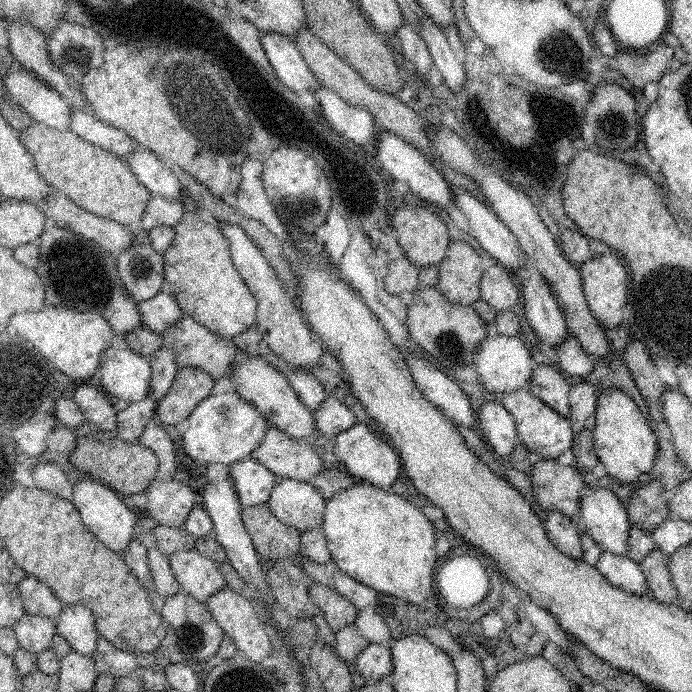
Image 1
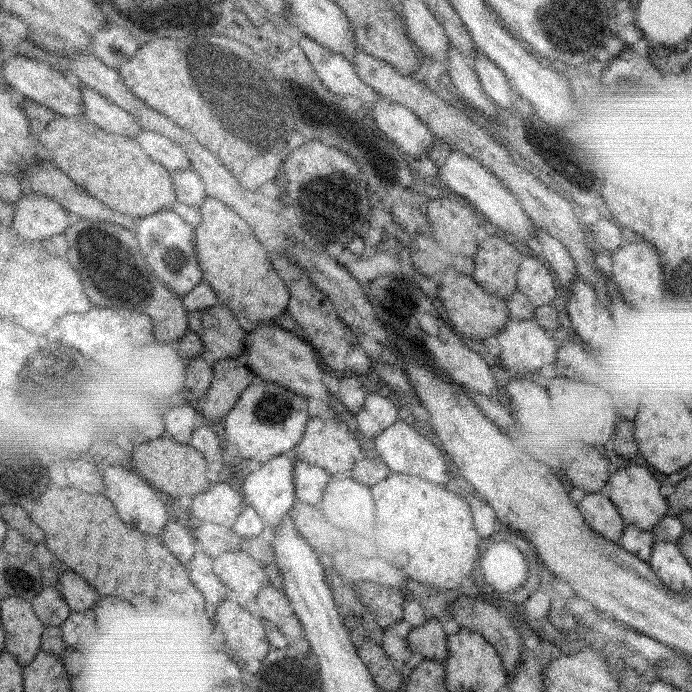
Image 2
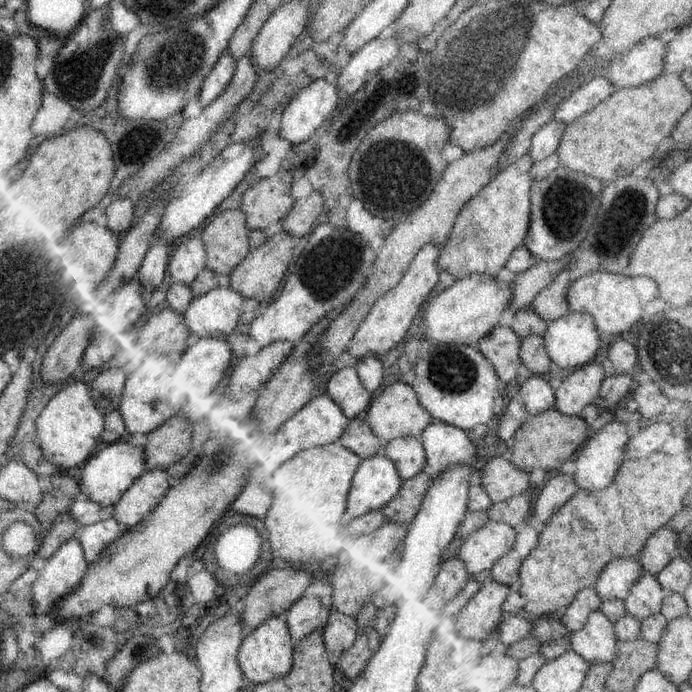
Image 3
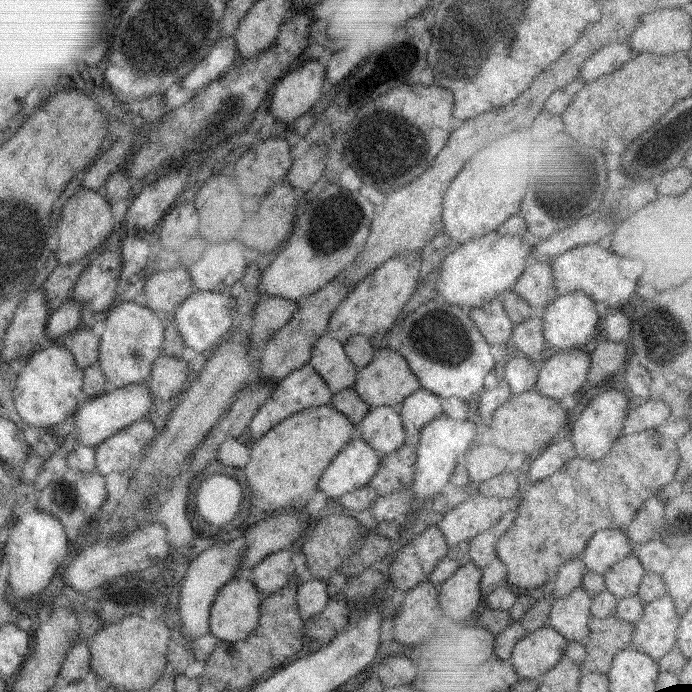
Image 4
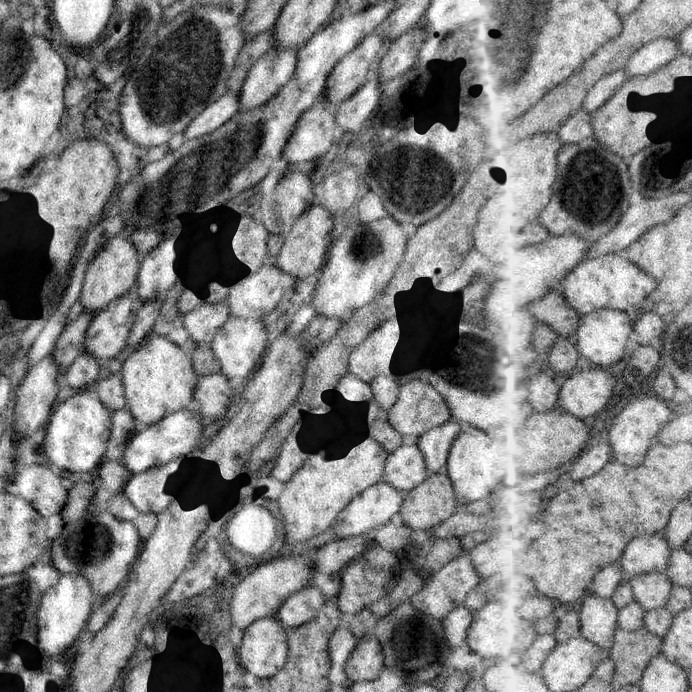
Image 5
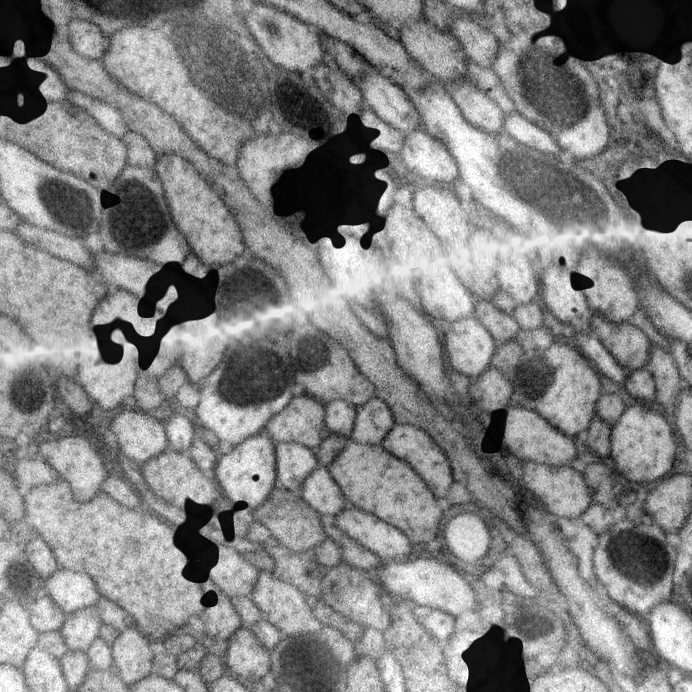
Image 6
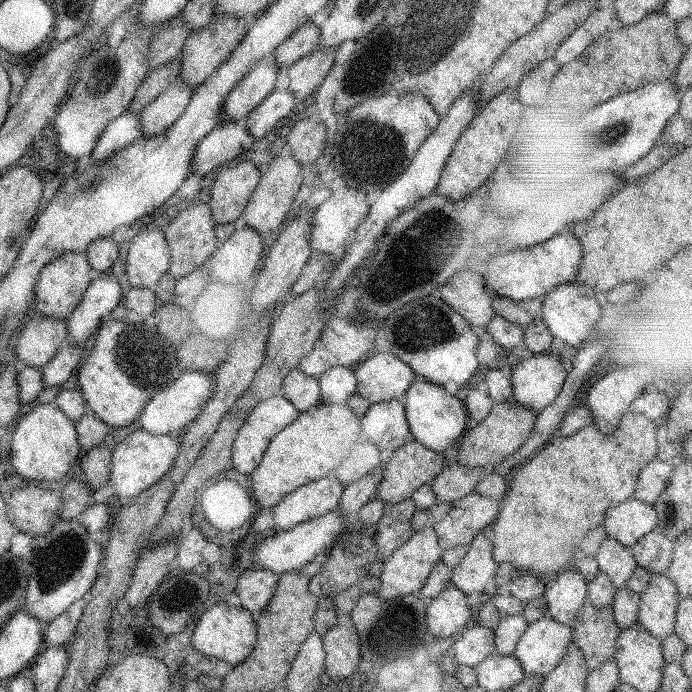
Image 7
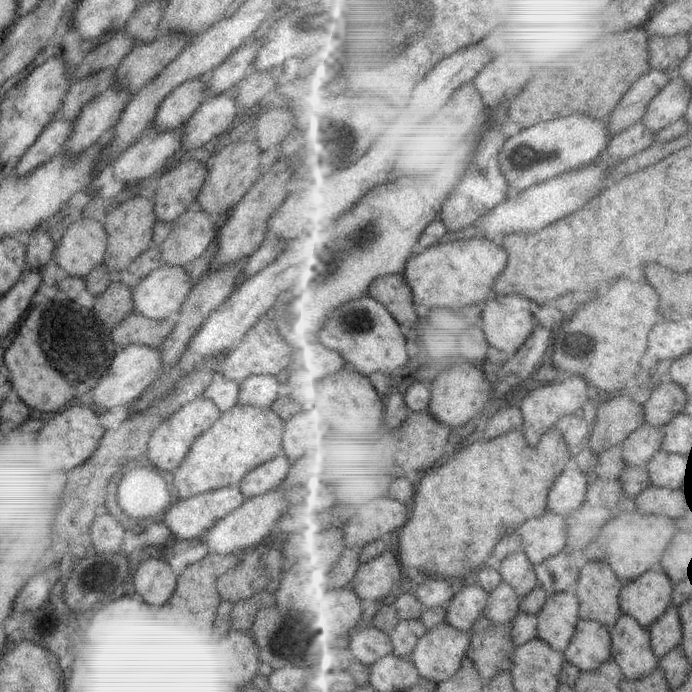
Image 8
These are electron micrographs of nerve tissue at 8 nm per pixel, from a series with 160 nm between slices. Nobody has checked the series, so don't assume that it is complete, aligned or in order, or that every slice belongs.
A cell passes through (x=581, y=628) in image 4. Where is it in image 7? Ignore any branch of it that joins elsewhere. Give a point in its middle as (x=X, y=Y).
(x=566, y=595)

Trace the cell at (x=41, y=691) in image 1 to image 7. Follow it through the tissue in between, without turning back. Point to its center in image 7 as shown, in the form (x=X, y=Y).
(x=595, y=633)

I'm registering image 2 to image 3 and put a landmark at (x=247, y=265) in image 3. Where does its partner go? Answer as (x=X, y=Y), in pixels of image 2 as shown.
(x=475, y=293)

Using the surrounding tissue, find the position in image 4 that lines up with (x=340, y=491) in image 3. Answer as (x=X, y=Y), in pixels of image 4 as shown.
(x=325, y=458)

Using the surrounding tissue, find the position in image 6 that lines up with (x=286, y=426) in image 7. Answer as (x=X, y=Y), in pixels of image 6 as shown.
(x=398, y=460)

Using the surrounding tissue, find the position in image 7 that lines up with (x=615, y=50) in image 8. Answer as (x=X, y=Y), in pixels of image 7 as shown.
(x=653, y=28)

